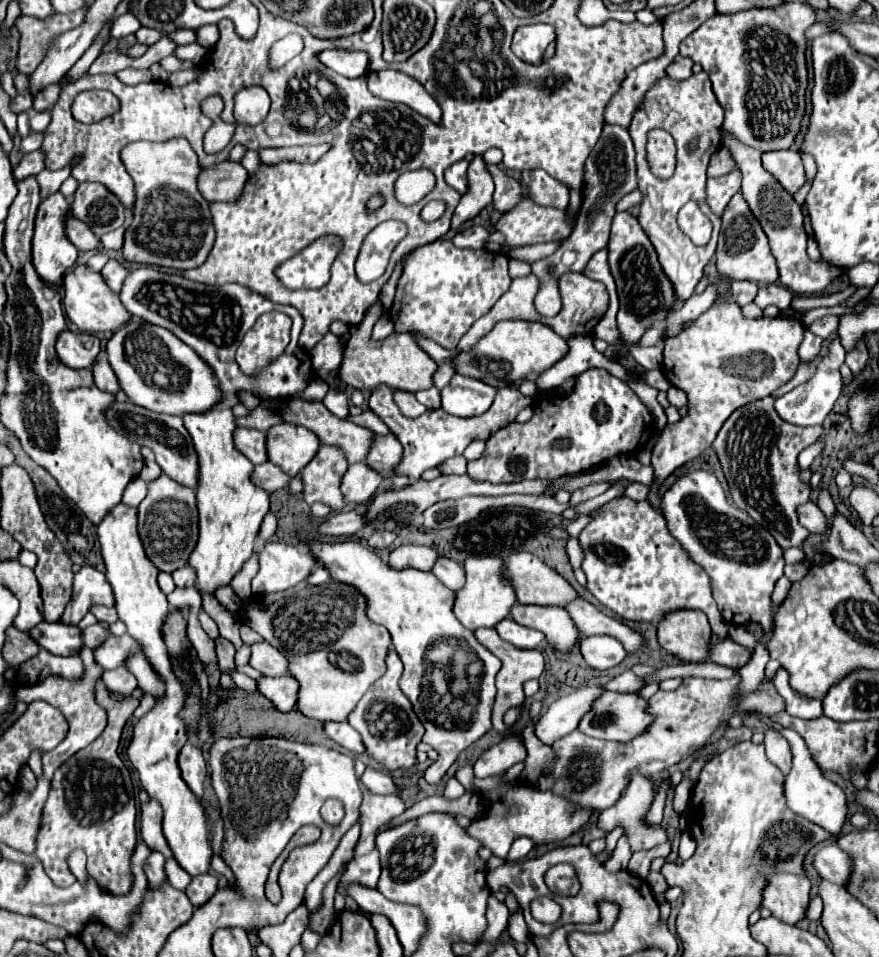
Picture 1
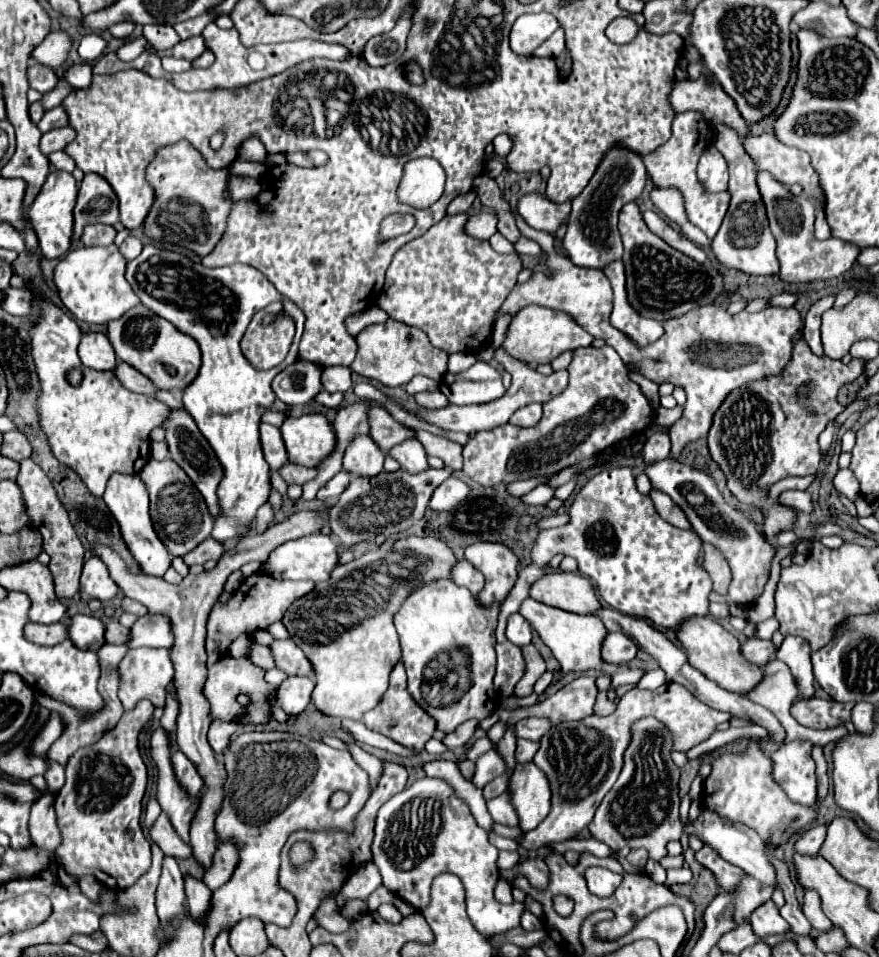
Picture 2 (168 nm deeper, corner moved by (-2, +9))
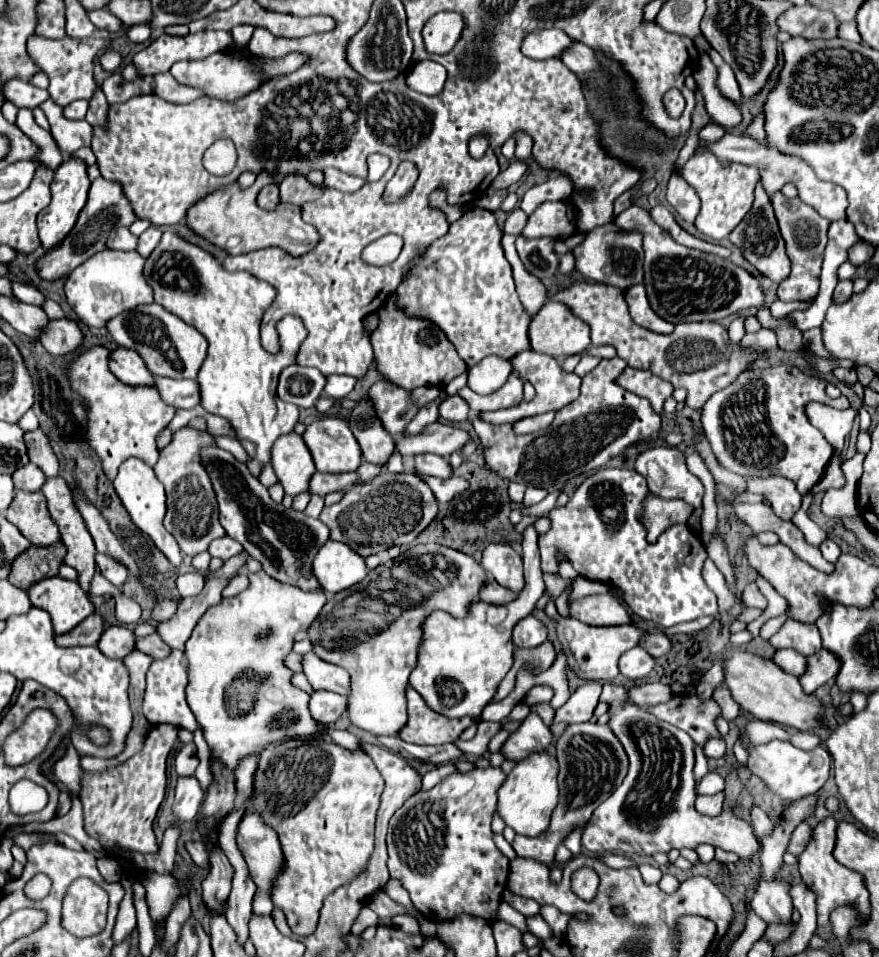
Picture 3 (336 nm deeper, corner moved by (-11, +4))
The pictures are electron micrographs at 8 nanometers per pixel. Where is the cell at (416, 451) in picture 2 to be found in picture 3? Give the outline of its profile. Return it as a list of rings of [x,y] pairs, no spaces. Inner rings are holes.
[[[420,454],[416,456],[416,470],[420,474],[428,476],[438,476],[438,478],[450,478],[452,476],[452,466],[446,458],[436,456],[436,454]]]

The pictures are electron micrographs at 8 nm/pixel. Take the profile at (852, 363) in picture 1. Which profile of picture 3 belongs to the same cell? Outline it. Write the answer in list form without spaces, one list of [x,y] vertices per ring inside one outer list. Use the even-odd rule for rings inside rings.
[[[776,366],[776,368],[748,368],[724,390],[716,392],[706,406],[700,410],[700,422],[706,438],[712,444],[712,450],[718,458],[718,462],[740,476],[770,476],[770,474],[782,474],[790,478],[796,484],[797,490],[804,495],[817,484],[828,460],[832,458],[834,450],[824,438],[824,434],[814,428],[806,416],[806,404],[808,402],[820,402],[832,408],[848,408],[850,402],[842,396],[836,400],[830,400],[826,396],[826,380],[818,378],[816,374],[804,372],[800,368],[792,366]]]

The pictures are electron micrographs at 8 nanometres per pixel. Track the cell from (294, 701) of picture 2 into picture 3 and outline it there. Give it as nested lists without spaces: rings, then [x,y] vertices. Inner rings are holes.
[[[318,690],[310,698],[310,712],[314,720],[324,724],[334,724],[342,714],[346,714],[346,696]]]

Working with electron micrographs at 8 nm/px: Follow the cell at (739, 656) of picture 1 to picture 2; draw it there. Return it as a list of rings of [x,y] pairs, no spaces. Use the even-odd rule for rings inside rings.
[[[747,639],[745,643],[741,643],[741,655],[747,661],[753,661],[755,665],[763,665],[771,659],[771,655],[775,653],[775,647],[771,641],[761,641],[761,639]]]

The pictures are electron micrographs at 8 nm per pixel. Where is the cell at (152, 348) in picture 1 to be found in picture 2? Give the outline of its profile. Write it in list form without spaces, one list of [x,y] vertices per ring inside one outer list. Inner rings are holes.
[[[137,305],[127,311],[121,319],[109,323],[107,337],[117,353],[119,361],[129,363],[139,373],[149,377],[157,389],[185,389],[193,377],[197,377],[197,369],[201,367],[201,351],[193,337],[181,333],[163,317],[149,311],[145,305]]]

